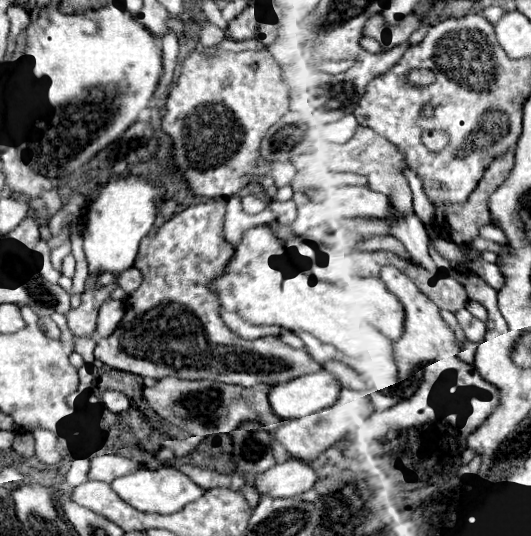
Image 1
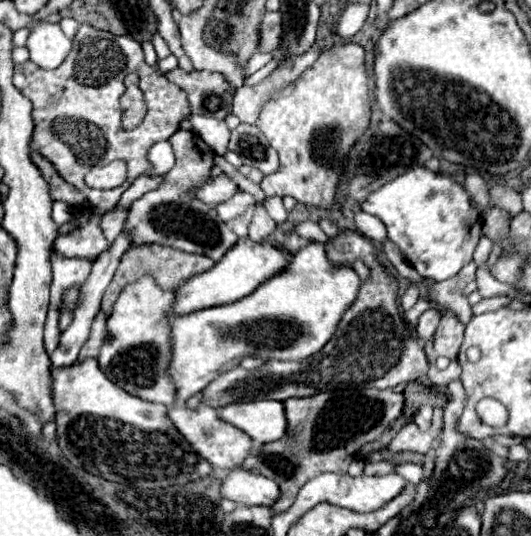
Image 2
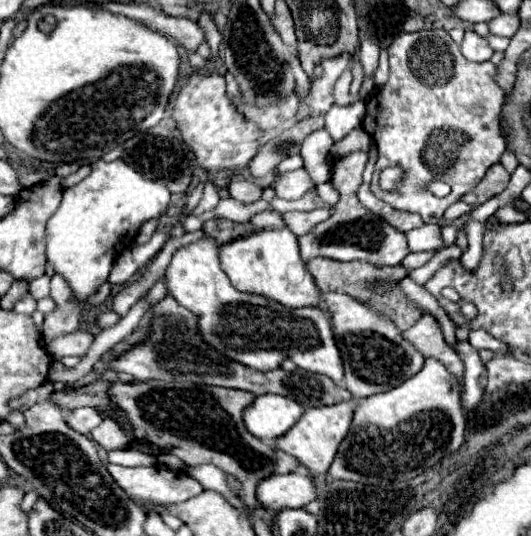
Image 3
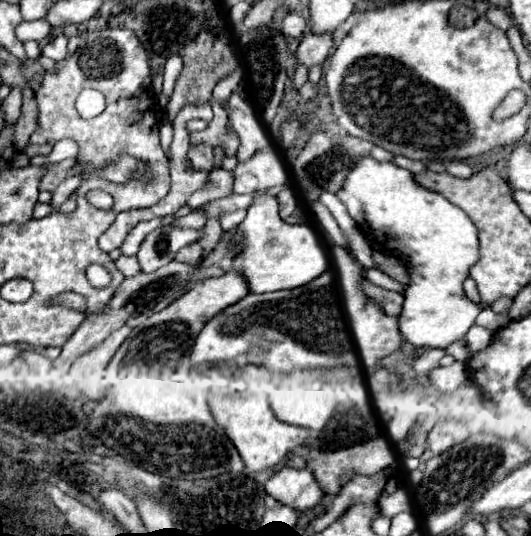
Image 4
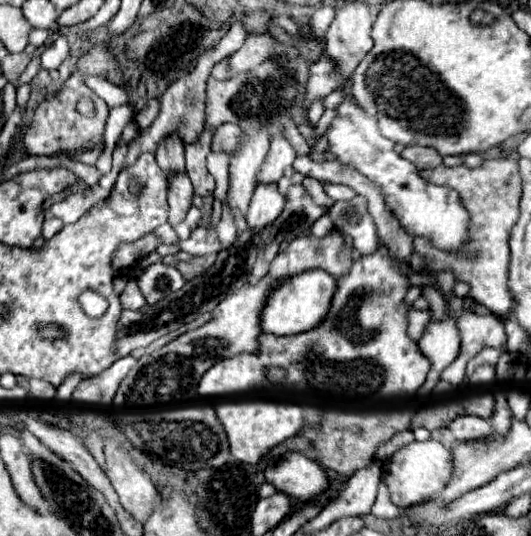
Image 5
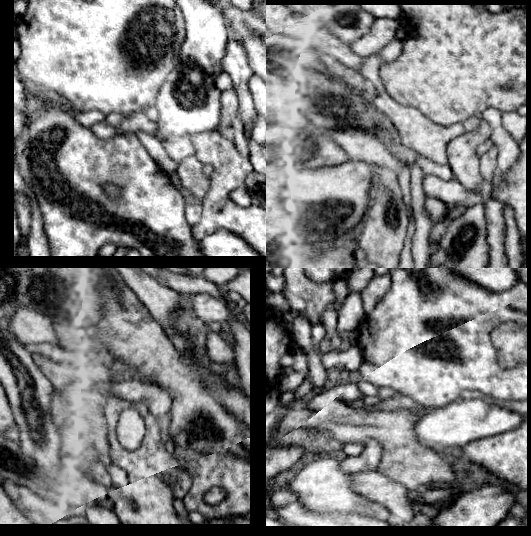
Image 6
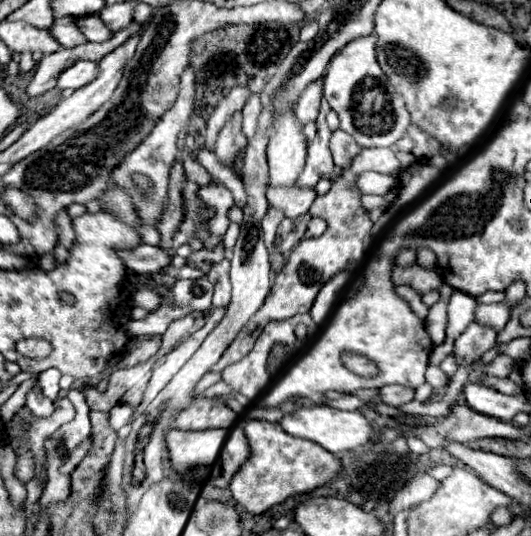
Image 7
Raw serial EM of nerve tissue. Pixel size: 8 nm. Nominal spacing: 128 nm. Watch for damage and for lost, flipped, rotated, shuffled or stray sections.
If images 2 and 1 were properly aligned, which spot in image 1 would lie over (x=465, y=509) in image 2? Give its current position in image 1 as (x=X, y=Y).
(x=30, y=503)

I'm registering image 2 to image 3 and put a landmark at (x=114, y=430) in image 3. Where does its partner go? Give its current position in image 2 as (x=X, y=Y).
(x=411, y=440)

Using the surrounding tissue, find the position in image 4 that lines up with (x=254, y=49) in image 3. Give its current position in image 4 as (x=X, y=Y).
(x=257, y=56)

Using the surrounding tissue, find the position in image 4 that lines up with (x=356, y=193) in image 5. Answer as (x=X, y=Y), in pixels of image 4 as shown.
(x=329, y=190)

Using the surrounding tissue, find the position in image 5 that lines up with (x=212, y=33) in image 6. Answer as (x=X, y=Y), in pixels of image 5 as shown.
(x=335, y=68)

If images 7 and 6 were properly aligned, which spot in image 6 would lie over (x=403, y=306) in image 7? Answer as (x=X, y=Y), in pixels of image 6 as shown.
(x=374, y=299)

